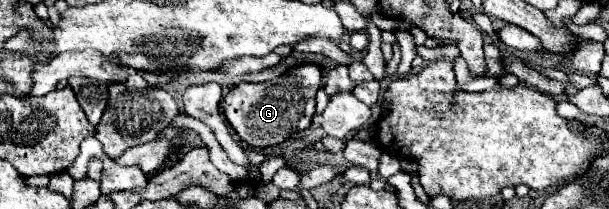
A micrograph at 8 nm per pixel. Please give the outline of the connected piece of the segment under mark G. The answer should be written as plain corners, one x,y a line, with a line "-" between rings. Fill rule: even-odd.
302,64
288,70
278,80
248,84
242,82
232,88
224,100
222,110
228,124
236,130
238,138
250,148
268,148
286,142
294,132
306,130
312,124
316,108
316,92
322,86
322,70
316,64

